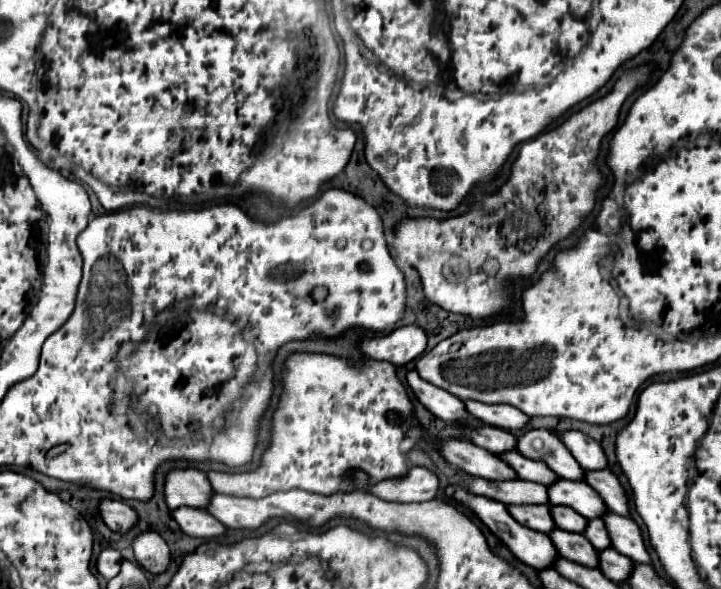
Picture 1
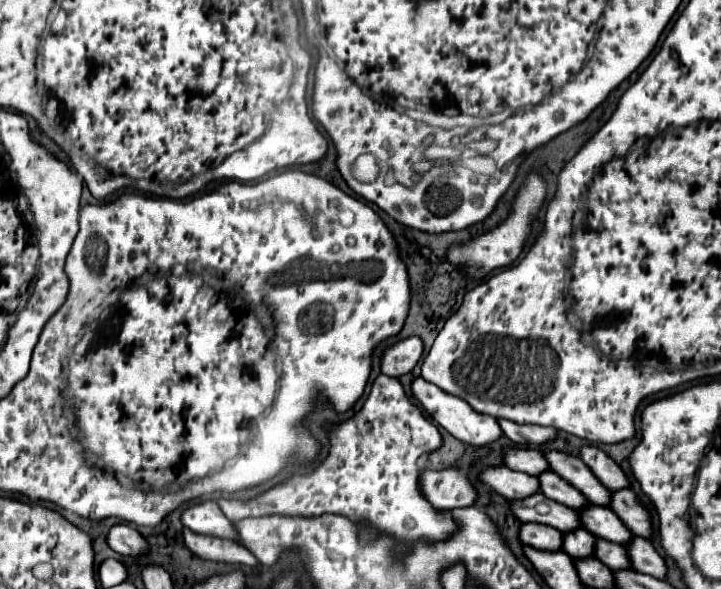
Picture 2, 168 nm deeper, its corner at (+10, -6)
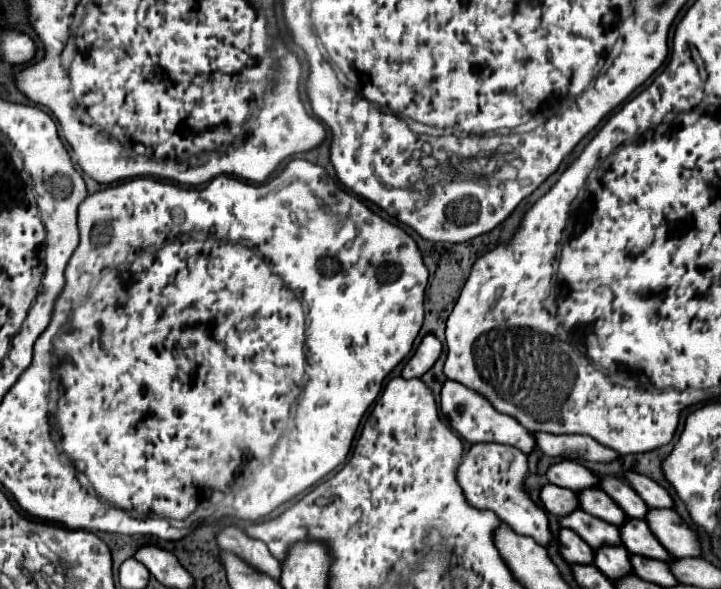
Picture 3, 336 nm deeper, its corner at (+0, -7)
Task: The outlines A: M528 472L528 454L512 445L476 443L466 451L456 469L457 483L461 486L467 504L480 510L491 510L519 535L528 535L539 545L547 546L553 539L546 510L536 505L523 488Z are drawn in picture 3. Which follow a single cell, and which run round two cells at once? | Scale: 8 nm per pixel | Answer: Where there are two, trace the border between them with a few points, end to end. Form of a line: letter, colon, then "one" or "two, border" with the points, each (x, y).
A: one

